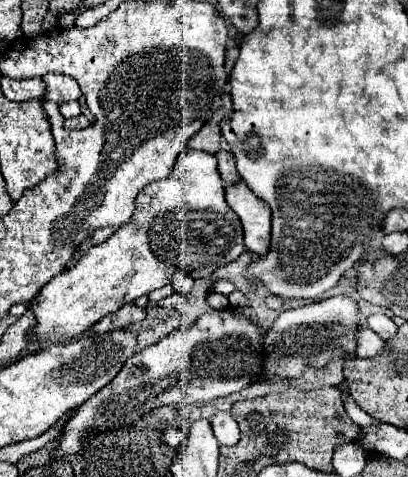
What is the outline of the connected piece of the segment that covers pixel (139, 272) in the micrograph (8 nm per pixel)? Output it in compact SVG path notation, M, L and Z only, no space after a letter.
M186 150L186 152L178 158L178 162L174 164L172 174L170 174L168 178L164 178L164 180L156 180L156 182L148 184L148 186L136 196L136 210L134 210L134 216L132 216L132 222L130 222L130 224L120 226L120 228L118 228L118 230L116 230L104 244L100 244L100 246L92 246L92 248L90 248L90 250L88 250L88 252L86 252L86 254L84 254L72 268L68 268L68 270L64 270L62 274L54 276L54 278L52 278L40 292L38 292L38 296L32 300L32 306L30 306L30 310L32 310L34 318L36 318L36 326L32 326L32 328L28 330L28 346L30 346L32 350L42 350L42 348L48 346L50 342L60 342L60 340L64 340L64 338L78 338L78 336L82 336L92 324L96 324L100 318L104 318L106 314L116 312L118 308L122 308L124 304L132 302L134 298L138 298L138 296L142 296L142 294L154 290L154 288L160 288L160 286L168 284L174 272L186 272L190 278L208 278L214 270L218 270L218 268L226 266L228 262L236 260L242 252L244 252L242 226L240 226L240 220L238 220L236 212L234 212L234 210L226 204L226 200L224 200L224 182L222 182L220 174L218 174L216 156L214 156L214 154L208 154L208 152Z

